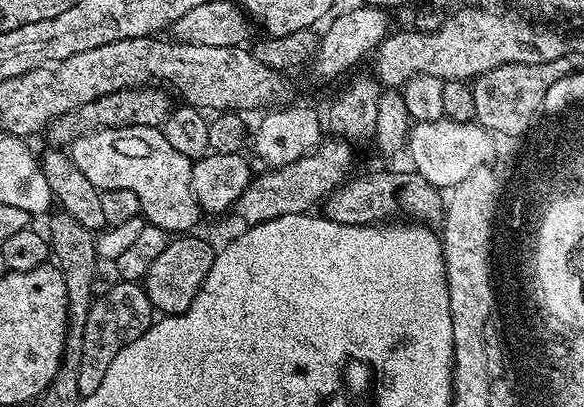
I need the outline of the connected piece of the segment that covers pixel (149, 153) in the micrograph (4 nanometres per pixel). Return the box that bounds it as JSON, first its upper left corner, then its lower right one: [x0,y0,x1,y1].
[68,125,200,235]

